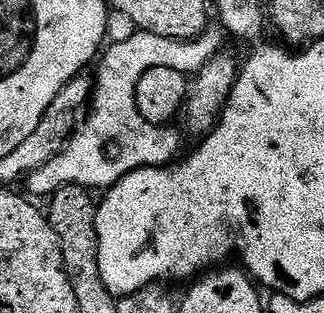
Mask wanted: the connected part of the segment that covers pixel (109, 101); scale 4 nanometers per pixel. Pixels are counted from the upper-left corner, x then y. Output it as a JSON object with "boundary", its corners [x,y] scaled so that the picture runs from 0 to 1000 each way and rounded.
{"boundary":[[[639,83],[608,125],[481,118],[475,105],[429,96],[407,118],[395,118],[395,131],[340,137],[296,201],[302,243],[287,243],[284,252],[284,313],[272,332],[272,364],[216,435],[191,486],[160,514],[148,514],[148,527],[80,562],[77,607],[96,626],[151,629],[213,594],[336,604],[358,591],[358,578],[420,540],[506,534],[540,518],[552,505],[549,479],[562,470],[546,425],[534,419],[534,403],[444,387],[420,335],[420,272],[432,272],[432,246],[444,246],[457,220],[515,214],[580,246],[630,220],[651,182],[688,160],[688,102],[664,86]]]}

